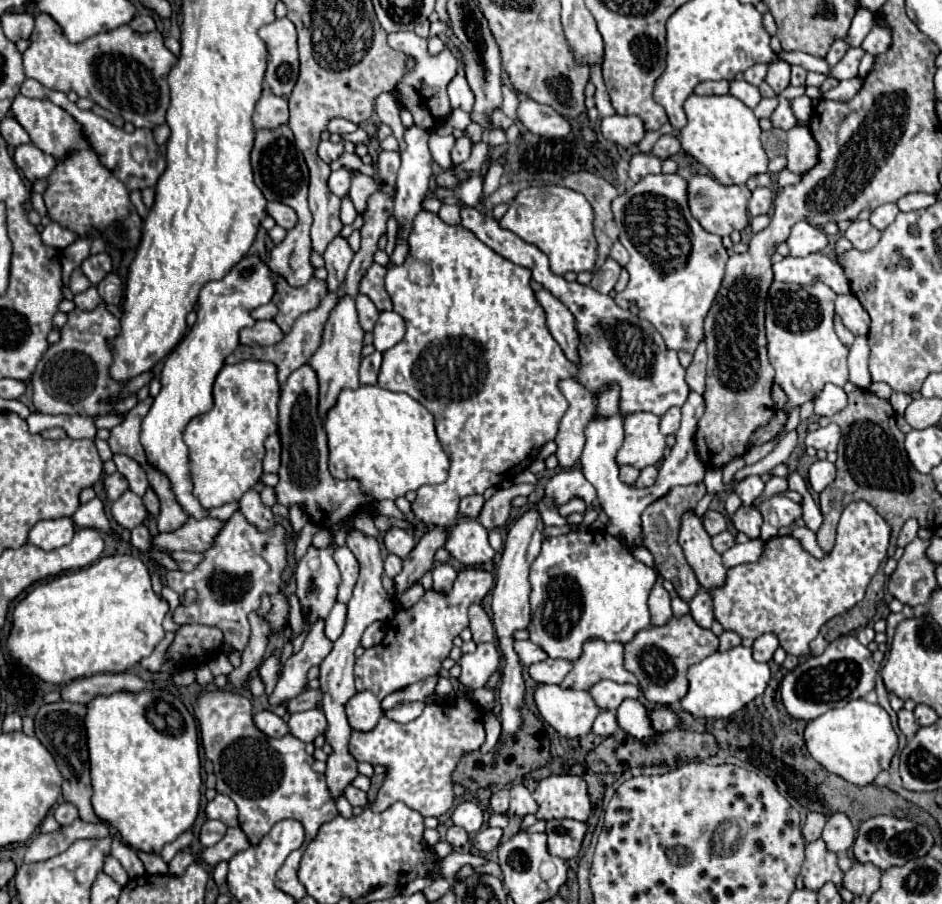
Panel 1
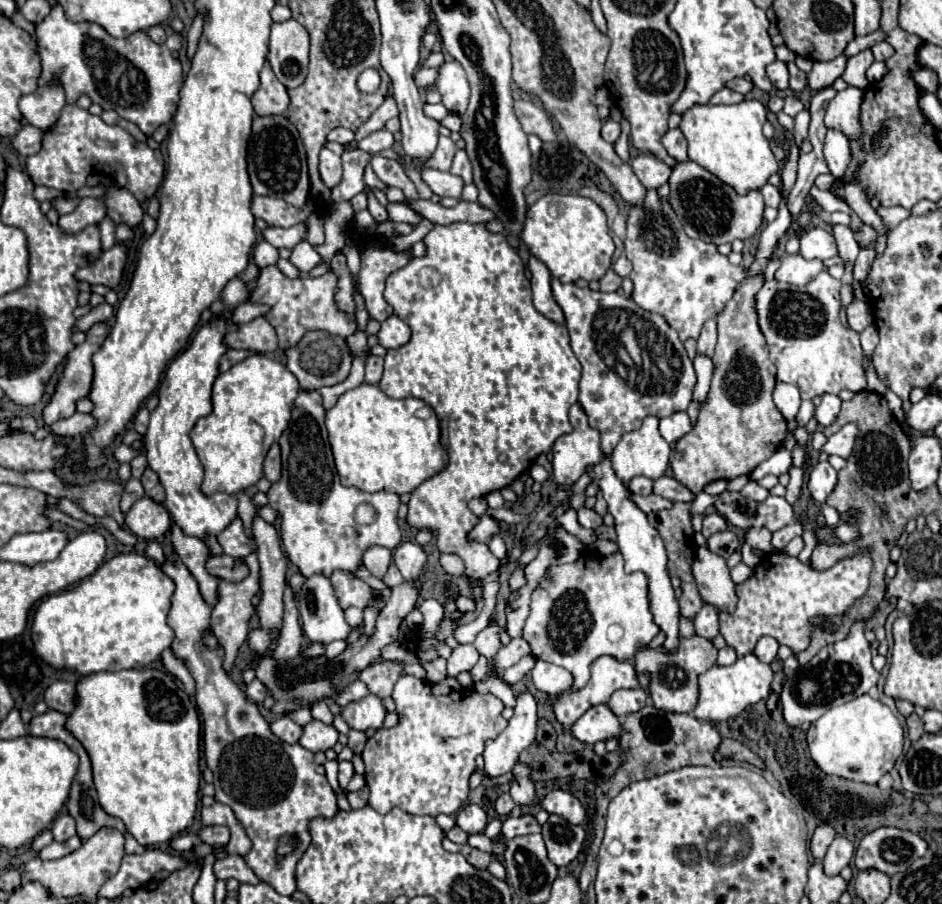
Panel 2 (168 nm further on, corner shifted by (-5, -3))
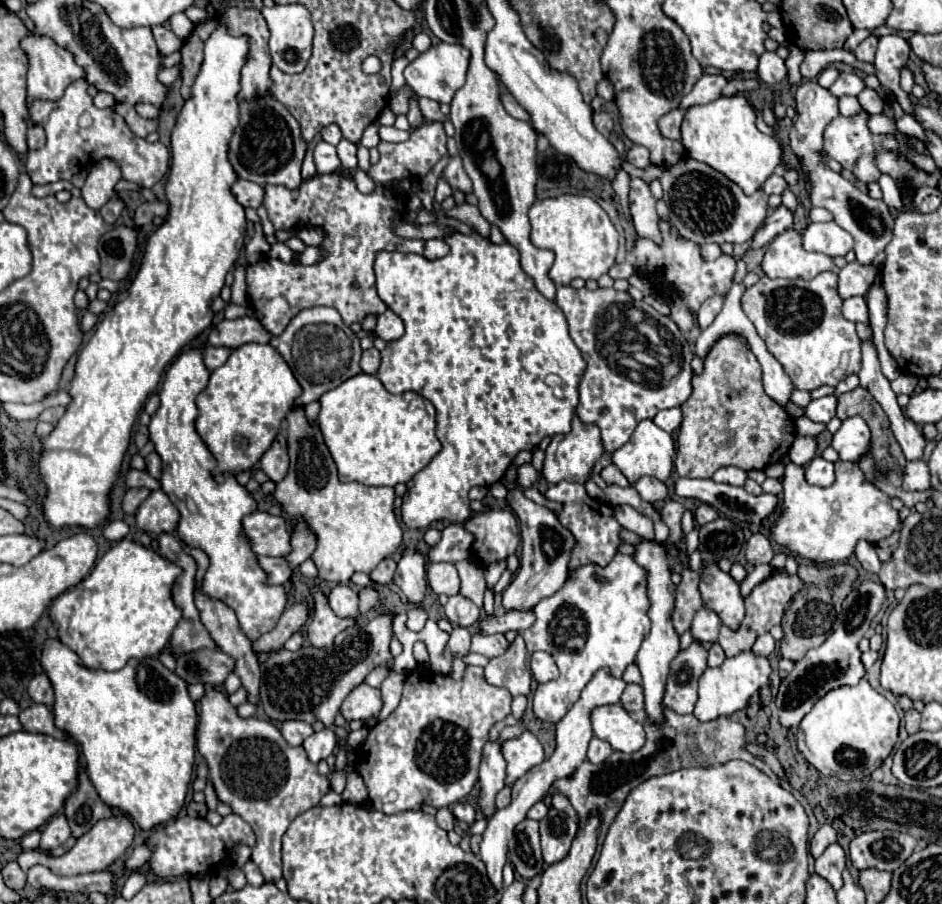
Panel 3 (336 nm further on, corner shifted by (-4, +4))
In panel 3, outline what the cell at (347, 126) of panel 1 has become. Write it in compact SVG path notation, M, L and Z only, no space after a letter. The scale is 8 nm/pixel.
M328 125L328 127L324 127L320 133L322 133L322 139L324 139L326 143L330 143L330 145L338 145L338 141L342 139L342 133L340 133L338 125Z

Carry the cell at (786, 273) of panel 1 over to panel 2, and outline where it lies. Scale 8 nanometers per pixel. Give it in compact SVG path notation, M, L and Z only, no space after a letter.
M785 254L783 264L775 272L775 278L779 282L787 282L787 284L795 284L795 286L805 286L821 270L823 270L823 262L821 260L805 260L801 254L797 254L797 256L787 256Z

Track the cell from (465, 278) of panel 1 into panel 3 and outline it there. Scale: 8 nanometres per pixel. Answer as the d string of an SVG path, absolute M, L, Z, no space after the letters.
M454 233L452 237L446 237L446 241L450 243L450 255L446 255L442 259L436 259L436 261L428 261L422 255L404 255L404 253L398 253L398 251L376 253L376 261L374 261L378 297L386 303L388 309L392 309L402 319L402 323L406 327L406 333L398 341L390 341L388 347L382 351L382 365L376 373L376 377L384 383L384 387L390 393L414 391L414 393L422 395L424 399L428 399L436 407L436 437L442 443L442 451L420 473L416 473L406 483L408 491L406 491L404 503L402 503L402 521L410 529L428 527L432 523L432 517L444 519L444 521L450 521L450 523L464 523L472 515L472 511L468 509L470 487L474 487L474 485L488 487L488 485L500 481L504 477L508 465L512 463L512 459L518 455L518 451L536 449L538 443L548 435L552 437L552 435L558 435L558 433L568 433L570 431L570 421L574 417L574 409L578 405L578 381L580 381L580 377L584 373L584 367L586 367L586 363L580 355L580 349L574 345L574 341L568 333L568 323L564 319L562 309L558 309L556 301L550 301L542 293L538 293L538 289L534 287L532 277L522 271L520 255L510 243L494 245L480 235L470 235L468 237L468 235L460 235L460 233Z

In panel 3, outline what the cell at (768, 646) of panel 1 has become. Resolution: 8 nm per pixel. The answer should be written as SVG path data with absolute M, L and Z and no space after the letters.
M764 633L764 635L760 635L760 637L756 639L756 643L752 645L752 651L754 651L754 655L768 657L768 655L774 651L774 647L776 647L774 637L772 637L770 633Z

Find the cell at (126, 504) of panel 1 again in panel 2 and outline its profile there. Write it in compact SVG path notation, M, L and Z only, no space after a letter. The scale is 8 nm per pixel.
M143 496L125 514L125 524L135 536L143 540L155 540L169 530L171 516L163 504L157 504L151 498Z

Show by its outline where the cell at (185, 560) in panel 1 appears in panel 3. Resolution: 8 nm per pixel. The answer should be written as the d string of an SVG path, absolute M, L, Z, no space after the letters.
M258 557L272 585L286 585L292 579L292 569L284 557Z

